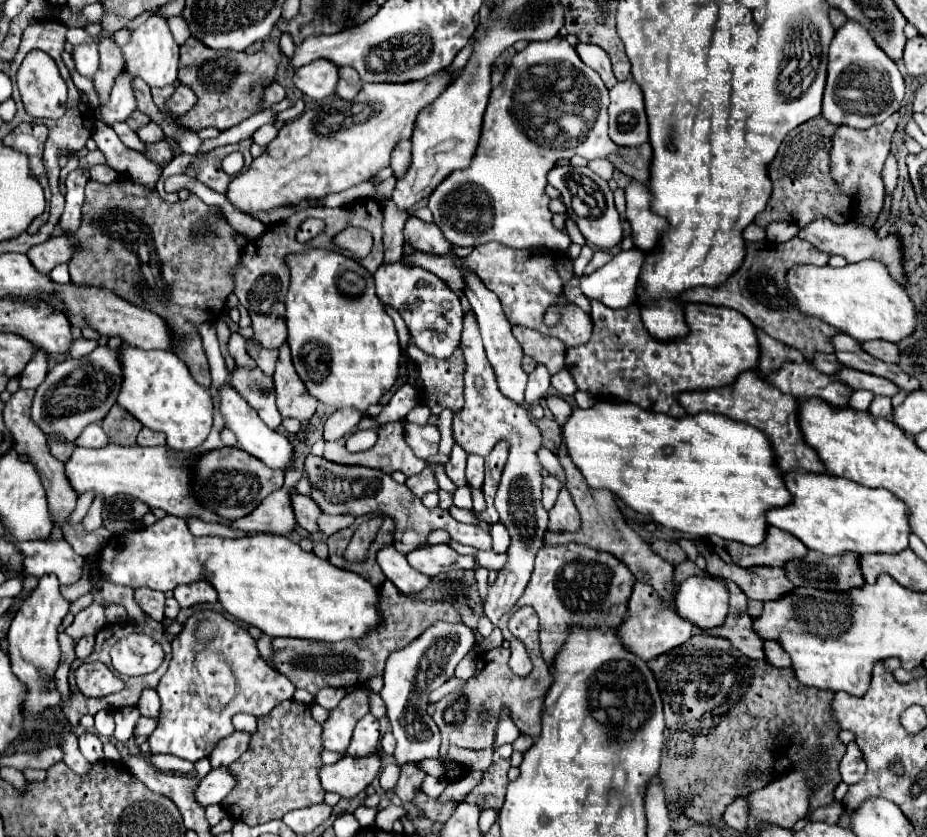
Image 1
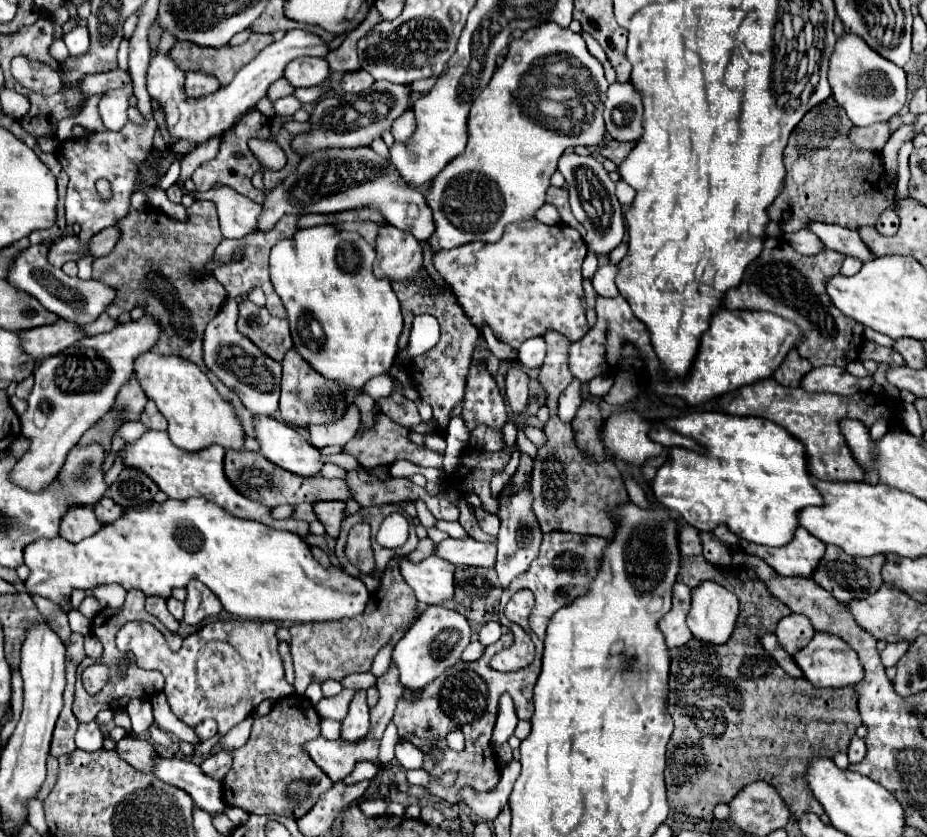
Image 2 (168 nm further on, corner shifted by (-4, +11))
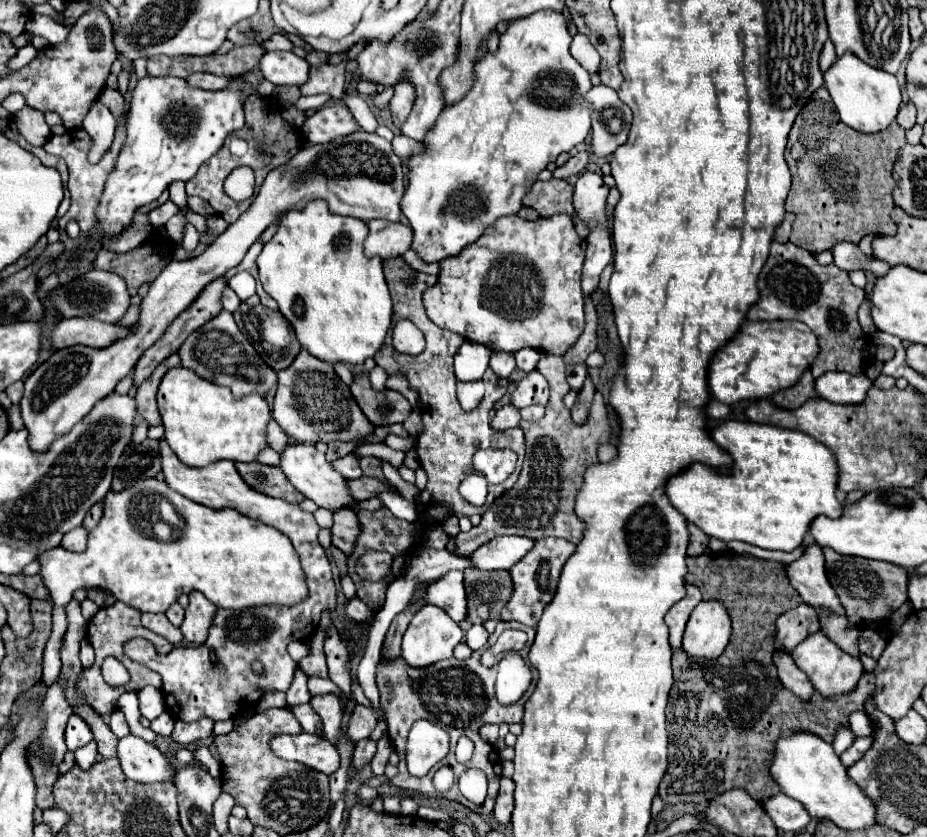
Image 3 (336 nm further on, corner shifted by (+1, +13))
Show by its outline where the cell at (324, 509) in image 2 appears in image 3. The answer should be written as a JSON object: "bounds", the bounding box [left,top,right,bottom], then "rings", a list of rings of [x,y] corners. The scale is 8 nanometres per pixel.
{"bounds":[332,508,360,556],"rings":[[[342,508],[334,512],[334,526],[332,526],[332,544],[340,548],[346,556],[354,552],[356,540],[360,536],[360,522],[356,512],[350,508]]]}

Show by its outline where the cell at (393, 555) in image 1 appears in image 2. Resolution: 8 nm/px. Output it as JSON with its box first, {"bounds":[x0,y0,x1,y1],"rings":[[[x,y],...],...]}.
{"bounds":[397,556,453,604],"rings":[[[397,556],[399,570],[405,582],[413,588],[421,604],[441,604],[453,596],[453,564],[437,556],[421,562],[411,562],[407,556]]]}

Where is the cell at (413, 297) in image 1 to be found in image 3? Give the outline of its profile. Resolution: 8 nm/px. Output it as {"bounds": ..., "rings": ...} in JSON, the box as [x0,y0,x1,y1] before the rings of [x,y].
{"bounds":[364,220,412,256],"rings":[[[370,220],[370,234],[364,242],[366,256],[402,256],[410,250],[412,244],[412,228],[402,222],[390,220]]]}

